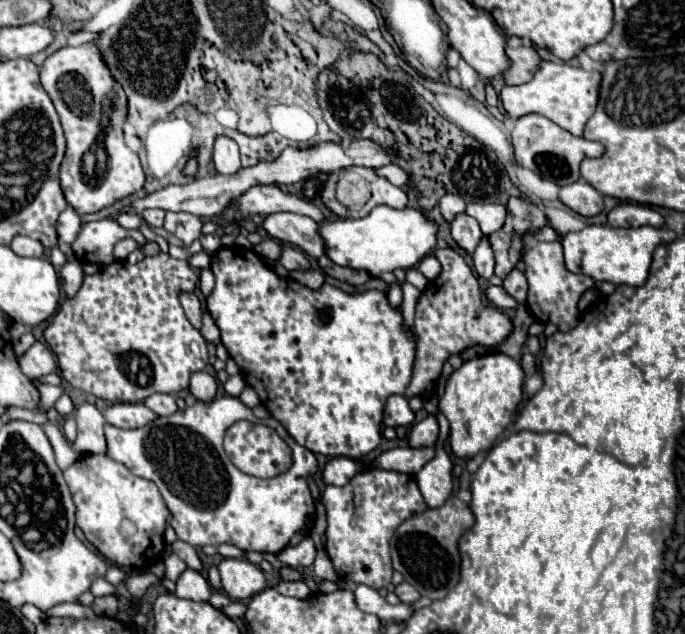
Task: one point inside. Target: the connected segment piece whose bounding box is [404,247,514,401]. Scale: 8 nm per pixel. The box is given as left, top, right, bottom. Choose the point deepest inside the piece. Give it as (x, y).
(450, 316)

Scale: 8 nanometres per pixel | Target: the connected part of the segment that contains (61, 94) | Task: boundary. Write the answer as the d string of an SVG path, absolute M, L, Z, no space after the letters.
M84 43L80 47L64 47L56 51L40 67L40 83L44 91L50 95L66 133L66 155L60 171L60 187L64 191L68 205L72 205L78 215L96 213L140 191L146 181L140 159L132 149L126 147L122 137L122 125L126 121L128 101L126 101L124 89L120 87L120 83L114 81L108 67L104 65L98 47L94 43Z

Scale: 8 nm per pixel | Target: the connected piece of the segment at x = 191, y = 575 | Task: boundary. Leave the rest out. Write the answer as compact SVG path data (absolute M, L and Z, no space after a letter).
M184 571L178 577L178 587L176 595L182 599L192 599L192 601L208 601L212 595L210 583L202 577L198 571Z

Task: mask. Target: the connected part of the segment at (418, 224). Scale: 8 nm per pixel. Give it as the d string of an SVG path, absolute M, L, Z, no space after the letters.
M380 205L376 207L370 215L362 217L362 219L336 219L336 221L326 221L320 225L320 235L326 243L326 255L342 267L352 267L352 269L364 269L368 273L372 273L374 277L384 279L386 283L396 281L396 277L392 275L394 269L412 269L416 263L420 263L434 247L436 247L436 239L438 239L438 223L432 221L424 211L420 209L394 209L388 205Z

